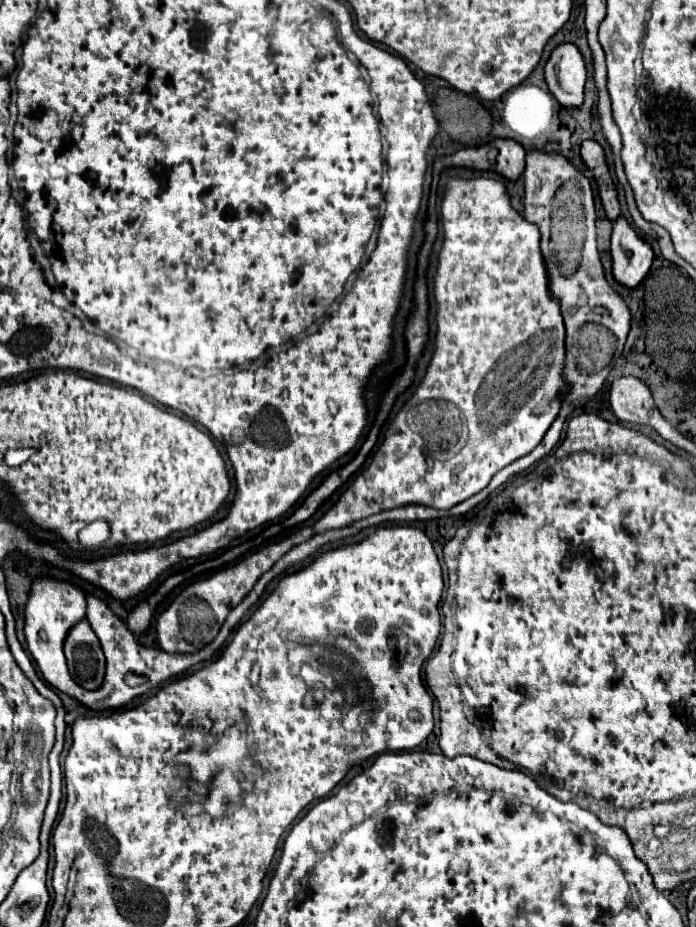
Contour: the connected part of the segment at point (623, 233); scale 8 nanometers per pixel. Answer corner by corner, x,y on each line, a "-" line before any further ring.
618,217
612,231
612,267
618,283
636,287
648,275
654,261
652,247
632,229
632,225

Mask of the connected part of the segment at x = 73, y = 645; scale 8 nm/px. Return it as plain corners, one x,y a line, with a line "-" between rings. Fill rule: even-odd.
80,621
70,629
64,641
64,655
68,669
78,685
84,689
98,689
104,679
104,653
98,637
88,621

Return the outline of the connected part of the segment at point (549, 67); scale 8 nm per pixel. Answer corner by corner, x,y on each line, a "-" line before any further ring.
576,43
556,45
546,63
546,83
560,105
572,109
582,105
586,83
586,61

